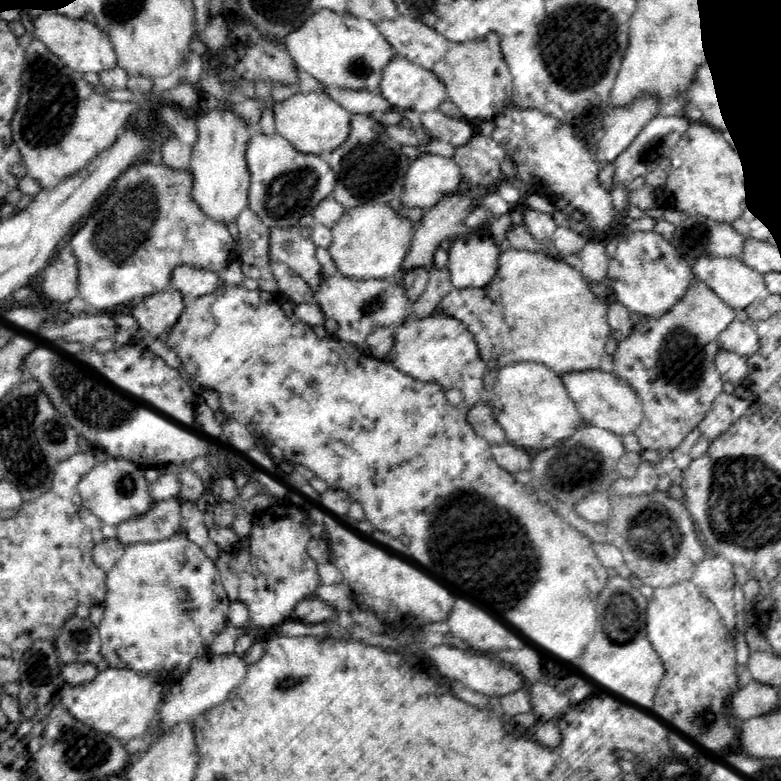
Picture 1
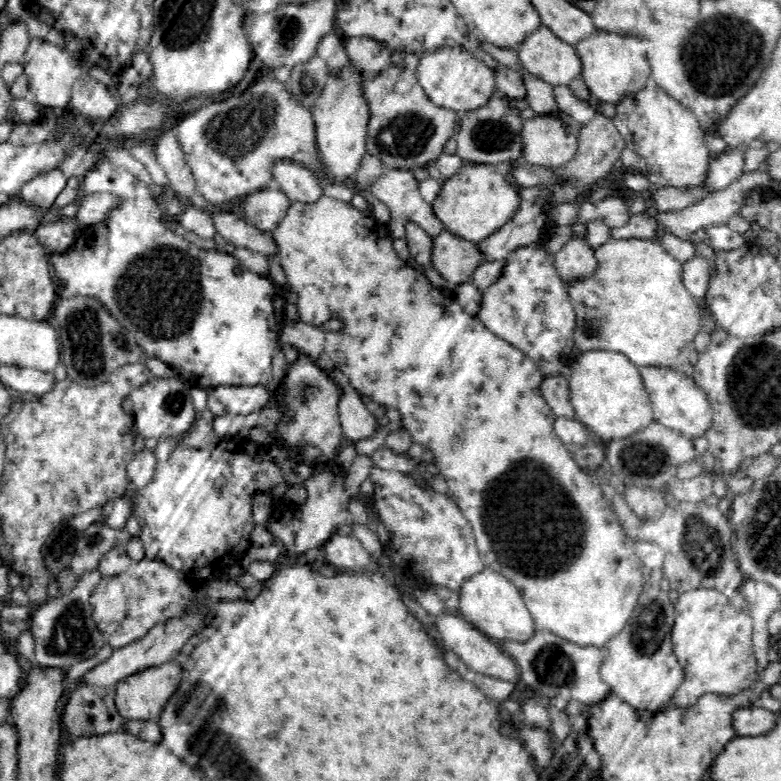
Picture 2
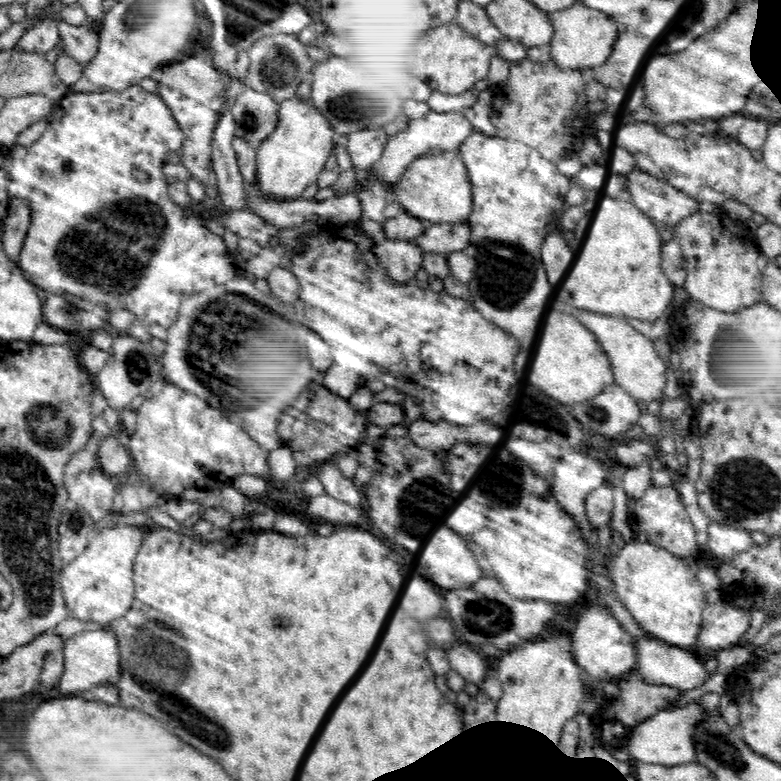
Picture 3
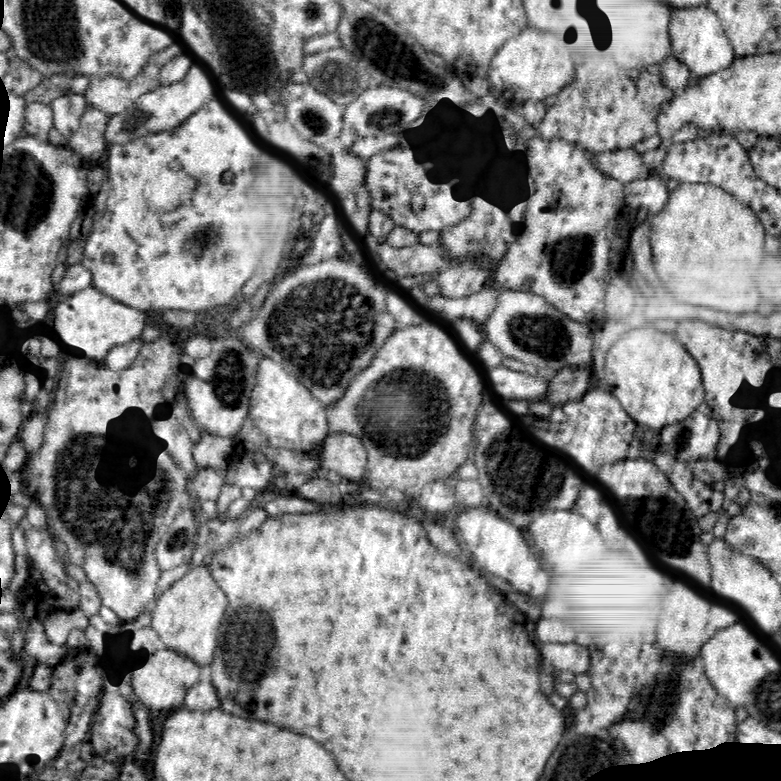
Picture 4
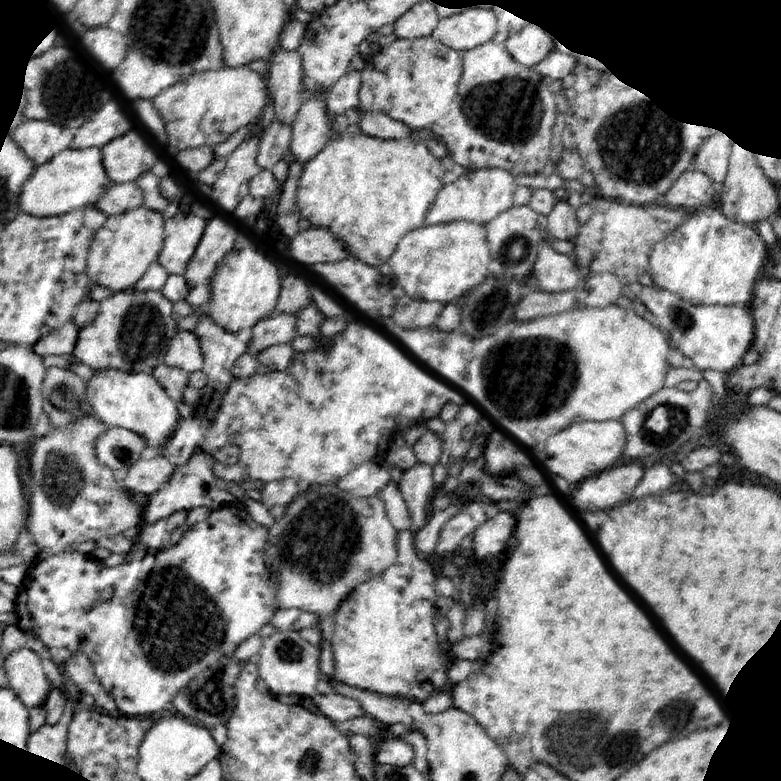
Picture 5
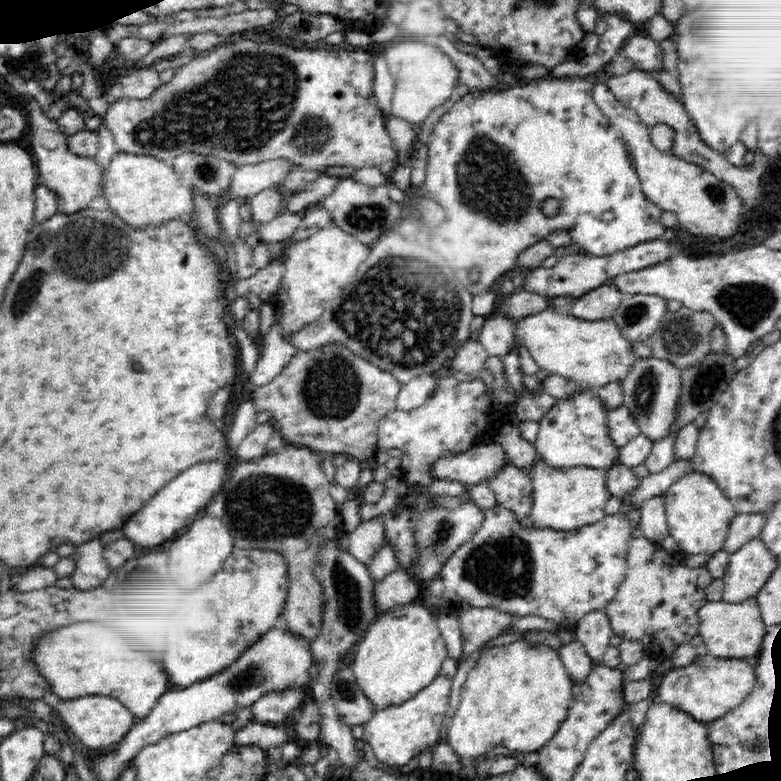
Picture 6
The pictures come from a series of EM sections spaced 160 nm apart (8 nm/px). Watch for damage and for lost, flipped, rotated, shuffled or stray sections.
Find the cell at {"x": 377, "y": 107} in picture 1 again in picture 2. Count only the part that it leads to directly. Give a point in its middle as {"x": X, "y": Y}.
{"x": 539, "y": 94}

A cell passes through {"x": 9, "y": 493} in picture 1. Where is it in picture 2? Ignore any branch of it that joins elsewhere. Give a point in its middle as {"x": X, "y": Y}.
{"x": 24, "y": 380}

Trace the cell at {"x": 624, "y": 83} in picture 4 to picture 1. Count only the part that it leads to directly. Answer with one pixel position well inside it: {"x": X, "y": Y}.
{"x": 430, "y": 177}

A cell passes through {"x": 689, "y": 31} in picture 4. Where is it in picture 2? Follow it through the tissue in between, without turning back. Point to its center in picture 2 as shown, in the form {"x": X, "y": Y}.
{"x": 669, "y": 138}

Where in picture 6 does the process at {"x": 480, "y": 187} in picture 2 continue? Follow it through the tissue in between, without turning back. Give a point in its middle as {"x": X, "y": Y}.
{"x": 568, "y": 498}

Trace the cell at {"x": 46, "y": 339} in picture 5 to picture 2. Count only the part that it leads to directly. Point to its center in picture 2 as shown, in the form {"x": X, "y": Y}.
{"x": 372, "y": 57}

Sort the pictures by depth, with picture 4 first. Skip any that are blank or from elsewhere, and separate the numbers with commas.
4, 6, 3, 5, 2, 1

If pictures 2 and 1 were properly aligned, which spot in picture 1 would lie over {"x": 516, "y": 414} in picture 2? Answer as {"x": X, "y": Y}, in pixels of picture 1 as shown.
{"x": 451, "y": 451}

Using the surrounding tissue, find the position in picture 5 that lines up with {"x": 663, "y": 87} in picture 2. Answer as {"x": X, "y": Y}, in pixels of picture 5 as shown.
{"x": 174, "y": 93}

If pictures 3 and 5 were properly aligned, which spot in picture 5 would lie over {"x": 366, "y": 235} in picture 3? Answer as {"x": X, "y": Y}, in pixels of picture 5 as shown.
{"x": 262, "y": 387}

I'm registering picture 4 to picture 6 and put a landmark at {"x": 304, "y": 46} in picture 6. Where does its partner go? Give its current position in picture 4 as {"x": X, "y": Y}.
{"x": 53, "y": 429}

